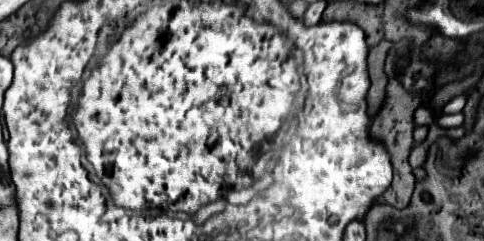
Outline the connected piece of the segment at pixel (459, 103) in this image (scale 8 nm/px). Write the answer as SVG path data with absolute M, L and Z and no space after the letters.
M465 93L453 98L443 107L443 113L453 114L453 113L461 112L462 108L465 107L465 104L467 102L467 97L468 94Z

